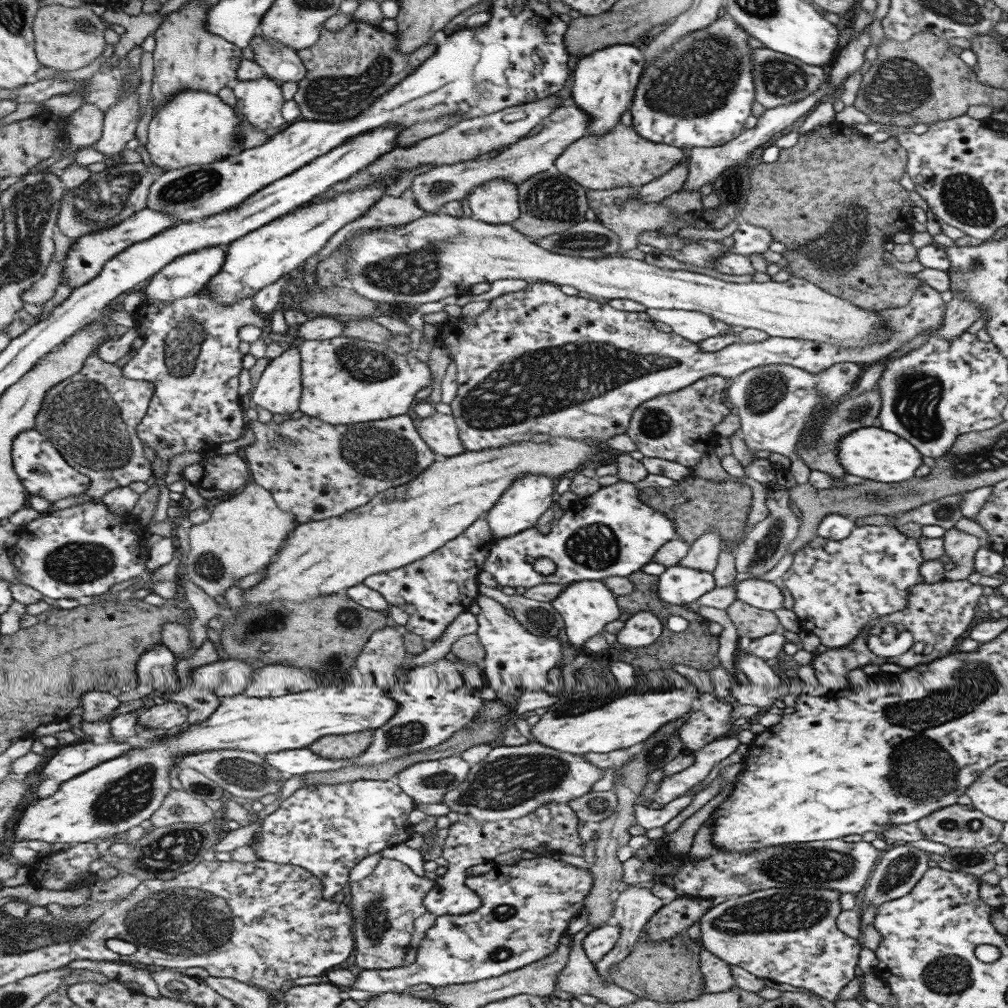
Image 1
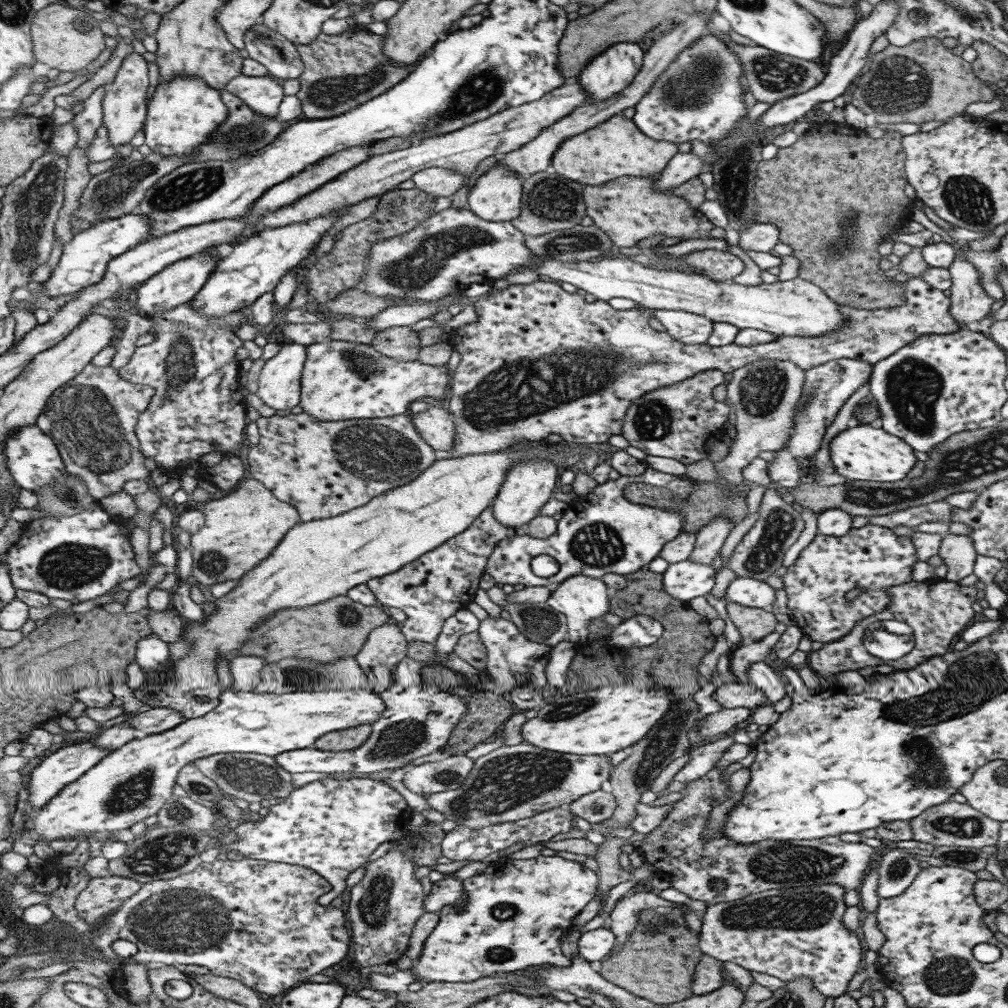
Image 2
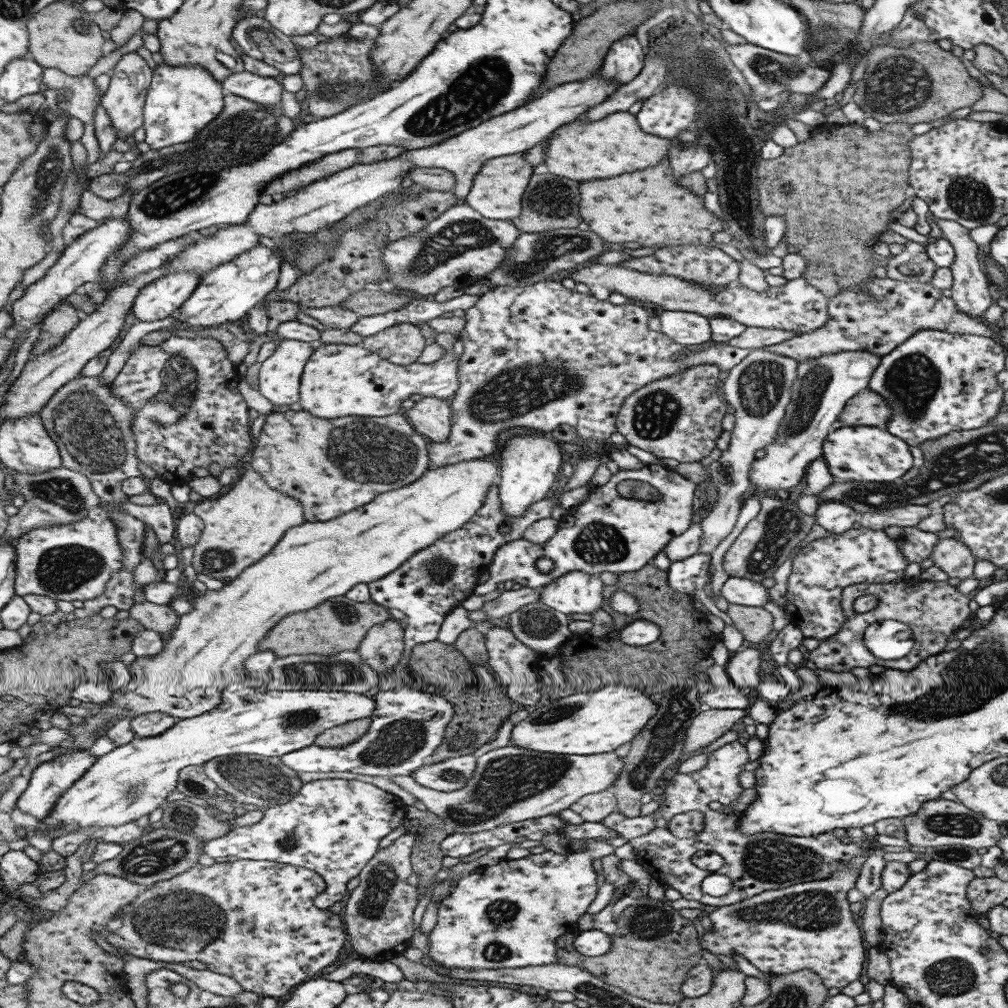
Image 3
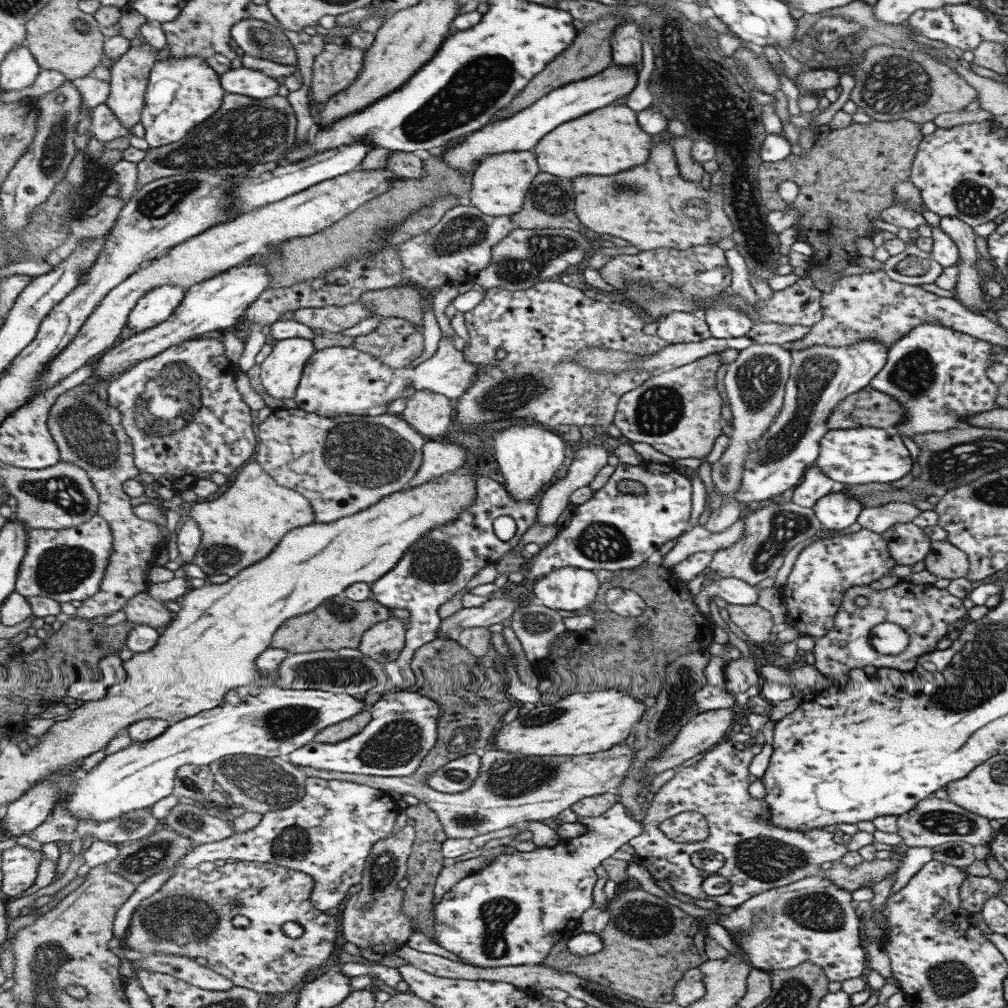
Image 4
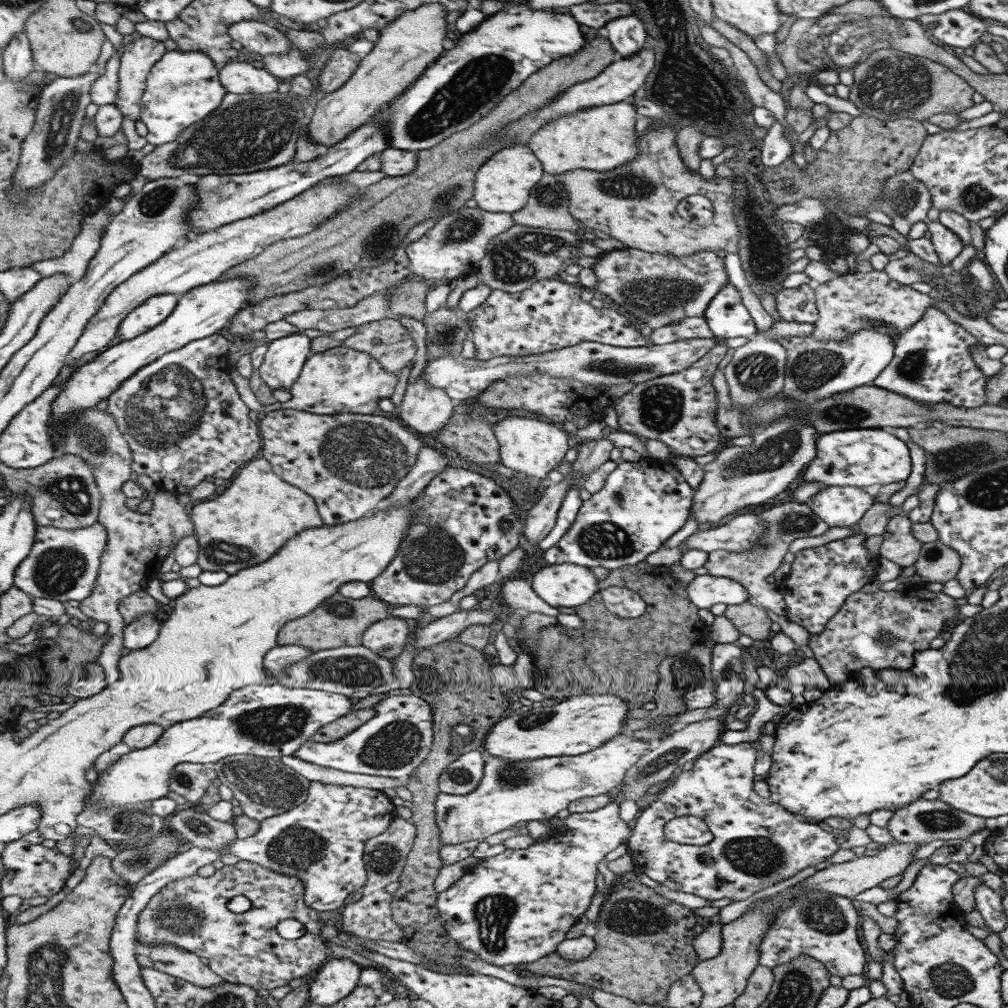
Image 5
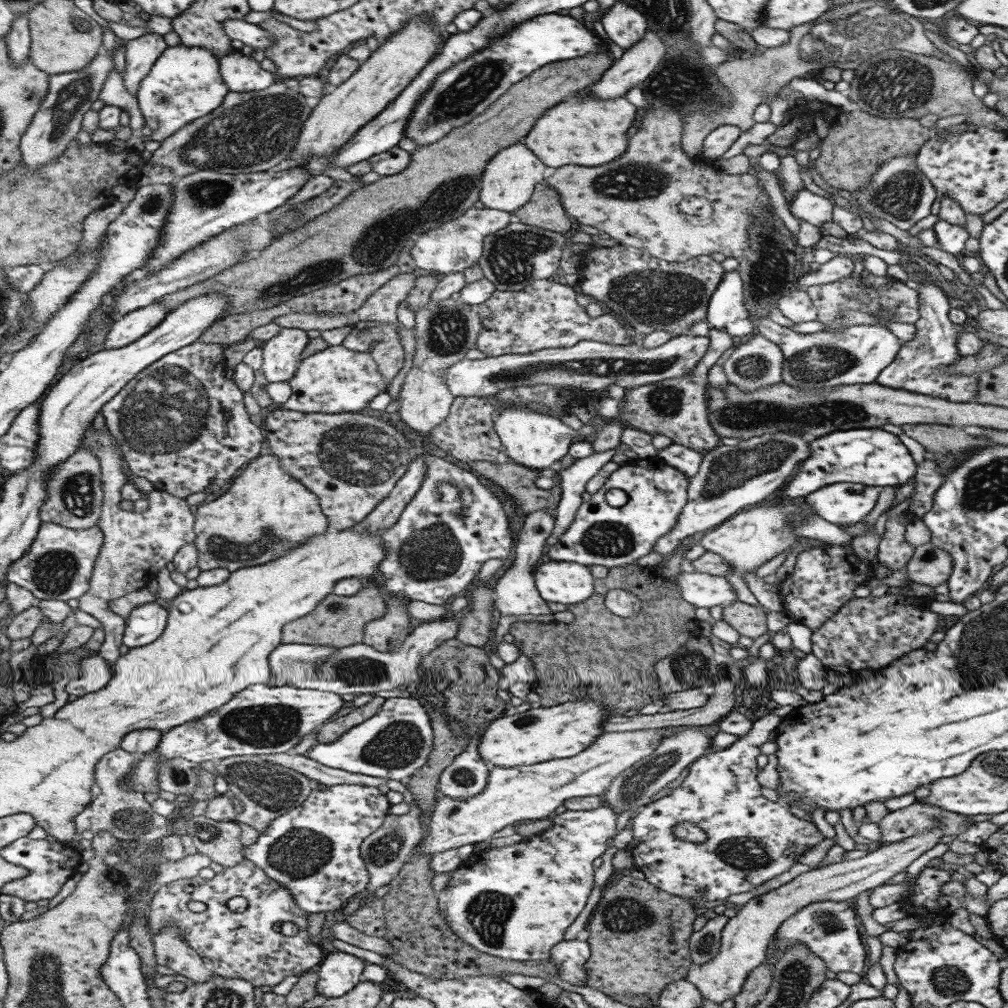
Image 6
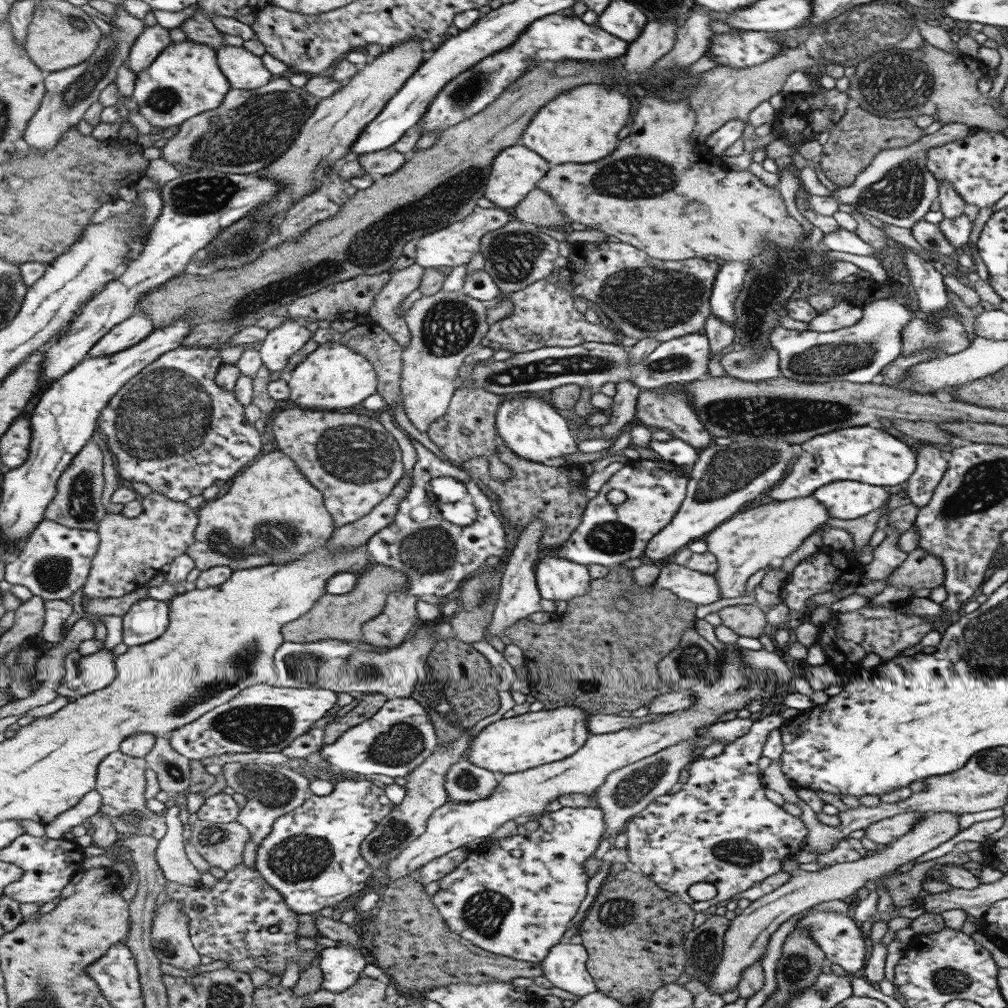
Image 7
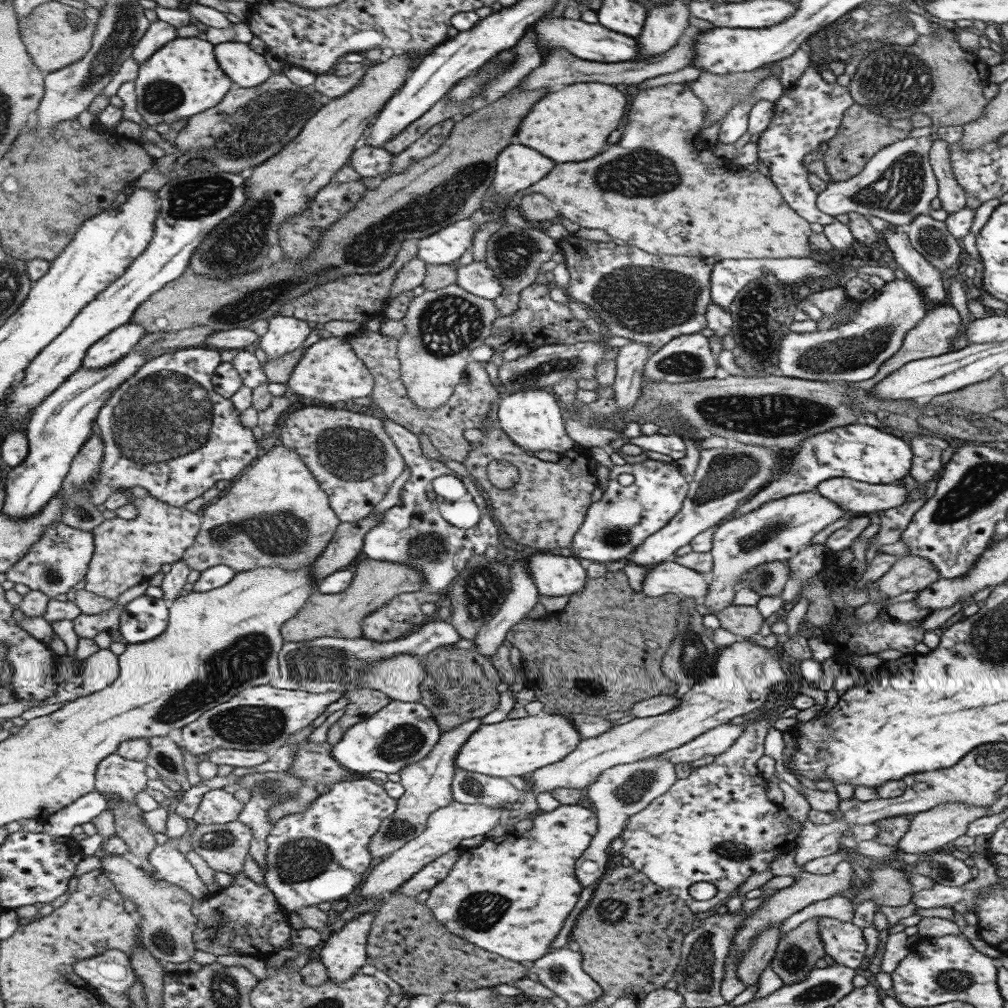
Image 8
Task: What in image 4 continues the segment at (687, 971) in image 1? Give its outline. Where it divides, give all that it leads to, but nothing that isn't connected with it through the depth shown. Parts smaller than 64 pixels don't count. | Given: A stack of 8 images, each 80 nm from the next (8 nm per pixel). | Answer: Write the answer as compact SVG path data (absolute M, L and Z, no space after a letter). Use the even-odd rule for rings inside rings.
M627 889L625 892L621 892L615 894L614 897L605 902L603 906L603 911L608 912L610 914L608 916L608 921L605 923L605 926L598 933L599 938L602 942L601 950L598 953L590 954L587 956L577 956L576 954L571 954L565 946L565 940L561 939L561 942L557 942L557 950L555 950L555 946L551 947L551 950L547 953L547 956L543 958L540 962L541 966L545 968L552 968L555 971L562 971L563 973L571 973L583 980L588 980L589 982L595 982L599 985L609 986L615 990L623 994L629 995L629 998L636 998L645 1002L650 1003L669 1003L672 1000L672 988L675 986L675 982L677 982L689 969L695 968L697 965L702 963L701 956L699 956L699 952L697 952L697 948L693 945L693 936L699 932L699 926L697 925L697 920L695 917L691 917L687 915L687 913L683 912L683 910L679 909L678 906L674 906L671 904L667 904L665 900L662 900L661 897L656 897L655 895L651 895L643 891L642 889Z

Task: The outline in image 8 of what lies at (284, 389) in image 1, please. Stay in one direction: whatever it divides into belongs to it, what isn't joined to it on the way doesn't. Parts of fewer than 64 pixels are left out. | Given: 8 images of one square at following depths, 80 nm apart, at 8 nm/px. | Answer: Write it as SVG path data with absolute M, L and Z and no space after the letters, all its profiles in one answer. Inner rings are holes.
M281 313L270 317L268 323L269 330L257 345L267 354L269 360L279 360L301 348L305 339L313 333L309 322Z

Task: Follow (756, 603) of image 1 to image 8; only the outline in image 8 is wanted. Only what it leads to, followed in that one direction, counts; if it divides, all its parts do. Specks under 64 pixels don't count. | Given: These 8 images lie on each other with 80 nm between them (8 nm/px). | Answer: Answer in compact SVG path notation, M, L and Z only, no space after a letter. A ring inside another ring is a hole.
M667 560L647 569L640 592L650 598L673 594L681 599L693 598L694 601L703 602L707 590L709 588L703 574Z

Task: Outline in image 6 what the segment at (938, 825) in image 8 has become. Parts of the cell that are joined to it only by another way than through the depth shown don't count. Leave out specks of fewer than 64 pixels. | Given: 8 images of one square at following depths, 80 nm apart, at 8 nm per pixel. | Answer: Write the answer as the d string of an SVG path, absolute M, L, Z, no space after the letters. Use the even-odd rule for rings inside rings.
M930 828L899 842L887 843L863 857L817 866L809 872L795 876L791 882L753 897L737 909L735 916L725 919L718 953L700 966L690 968L684 979L697 988L703 999L718 1005L723 1000L732 999L739 992L746 974L761 967L769 941L774 936L776 928L786 918L810 902L822 900L841 902L857 896L860 892L871 891L876 886L885 884L895 874L906 870L907 866L923 852L927 852L943 839L945 836L942 828Z

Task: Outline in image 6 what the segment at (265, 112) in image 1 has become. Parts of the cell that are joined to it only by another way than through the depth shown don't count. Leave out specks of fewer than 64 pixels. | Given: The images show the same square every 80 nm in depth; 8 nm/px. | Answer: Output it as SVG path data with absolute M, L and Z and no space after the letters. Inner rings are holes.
M240 50L220 59L220 71L230 90L238 93L269 89L280 79L276 73L263 70L257 60Z

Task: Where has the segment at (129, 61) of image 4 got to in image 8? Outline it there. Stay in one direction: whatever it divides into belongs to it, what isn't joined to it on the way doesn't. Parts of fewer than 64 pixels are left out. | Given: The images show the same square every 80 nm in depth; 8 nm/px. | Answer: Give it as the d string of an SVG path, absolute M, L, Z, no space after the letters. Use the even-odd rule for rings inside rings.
M163 20L153 21L147 29L146 35L136 44L132 57L140 66L160 48L176 38L177 26L163 22Z

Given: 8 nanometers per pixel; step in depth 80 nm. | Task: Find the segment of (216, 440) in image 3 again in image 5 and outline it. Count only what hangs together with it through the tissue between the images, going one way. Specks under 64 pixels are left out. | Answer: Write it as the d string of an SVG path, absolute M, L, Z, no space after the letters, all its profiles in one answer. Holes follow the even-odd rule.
M217 333L164 354L125 381L108 399L106 411L114 416L133 451L132 469L136 474L149 476L160 490L188 494L207 480L231 478L261 450L257 421L251 420L235 382L227 382L233 370L227 358L230 342Z

